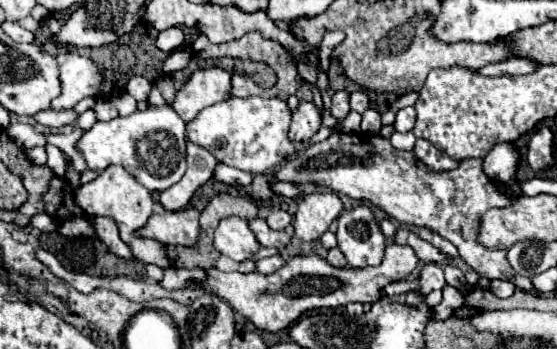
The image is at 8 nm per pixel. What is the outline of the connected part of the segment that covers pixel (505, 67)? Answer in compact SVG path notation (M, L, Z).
M510 56L502 62L496 62L496 64L488 64L484 68L480 68L482 74L486 76L502 76L502 74L530 74L532 70L536 70L538 64L532 62L530 58L520 58L520 56Z

